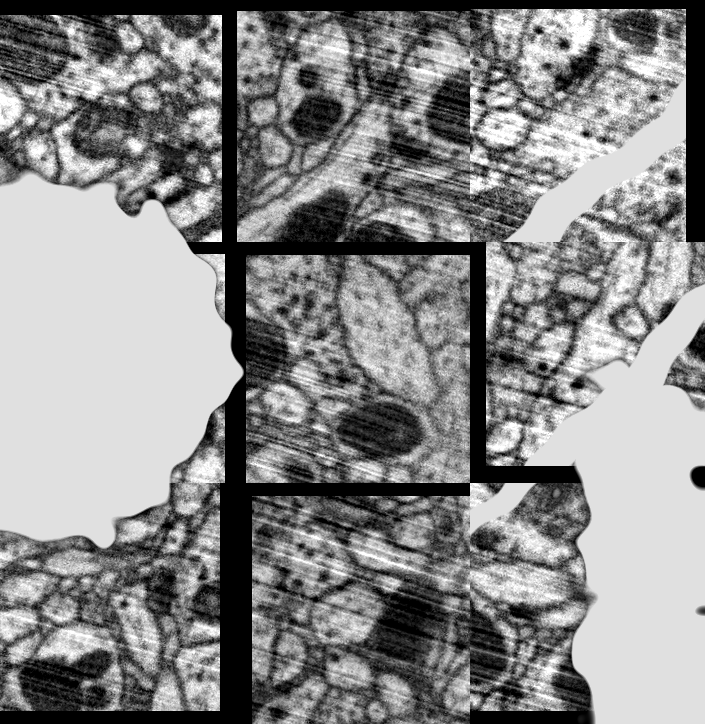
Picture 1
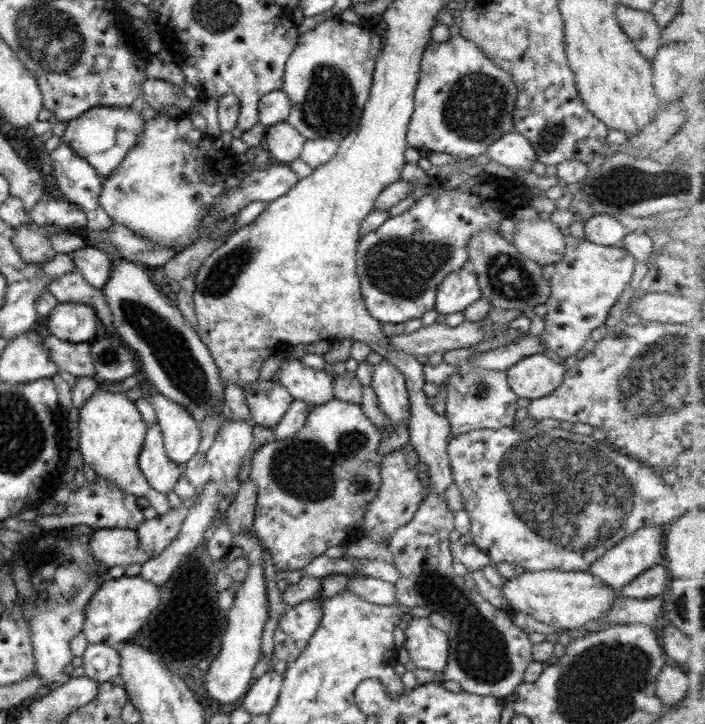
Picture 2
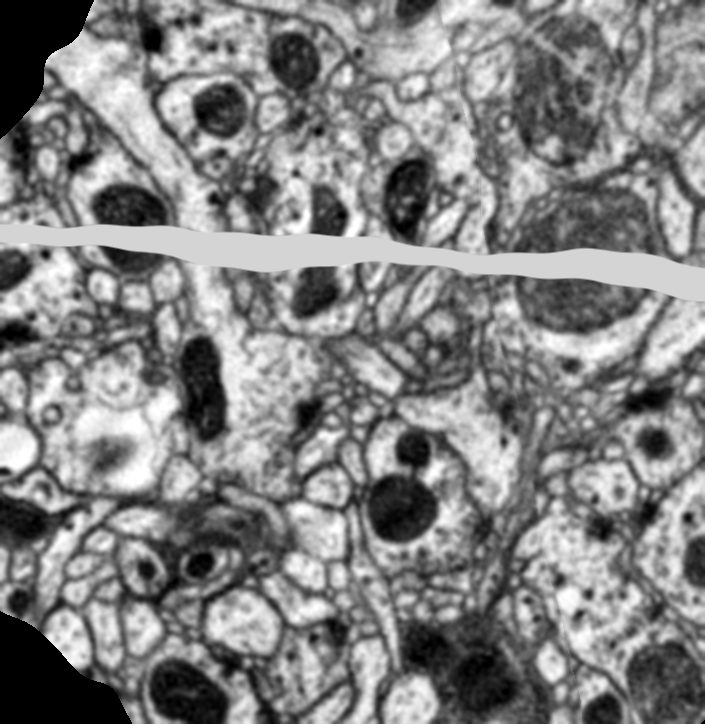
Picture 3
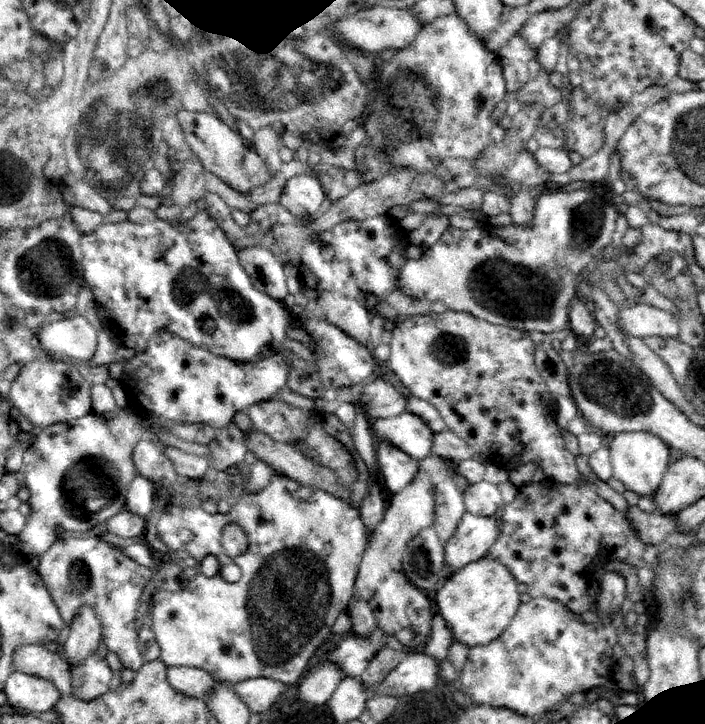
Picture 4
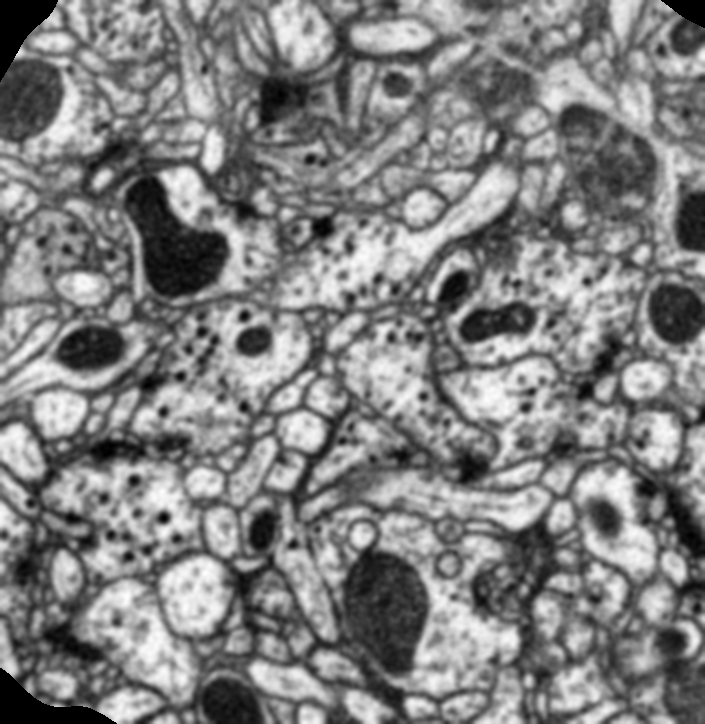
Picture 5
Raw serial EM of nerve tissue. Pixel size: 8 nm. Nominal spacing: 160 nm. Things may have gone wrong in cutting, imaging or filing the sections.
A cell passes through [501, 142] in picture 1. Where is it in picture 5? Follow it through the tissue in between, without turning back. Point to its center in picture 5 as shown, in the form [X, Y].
[421, 207]

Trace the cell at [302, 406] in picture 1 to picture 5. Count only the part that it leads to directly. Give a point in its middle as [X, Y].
[643, 382]

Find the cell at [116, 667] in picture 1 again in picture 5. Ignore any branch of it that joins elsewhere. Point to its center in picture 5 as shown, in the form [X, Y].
[227, 357]

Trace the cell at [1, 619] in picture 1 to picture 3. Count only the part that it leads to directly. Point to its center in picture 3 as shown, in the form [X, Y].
[332, 487]

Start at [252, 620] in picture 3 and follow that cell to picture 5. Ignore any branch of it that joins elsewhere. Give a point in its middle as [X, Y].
[195, 594]

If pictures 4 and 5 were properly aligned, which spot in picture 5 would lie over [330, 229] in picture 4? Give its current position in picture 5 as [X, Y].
[392, 233]

